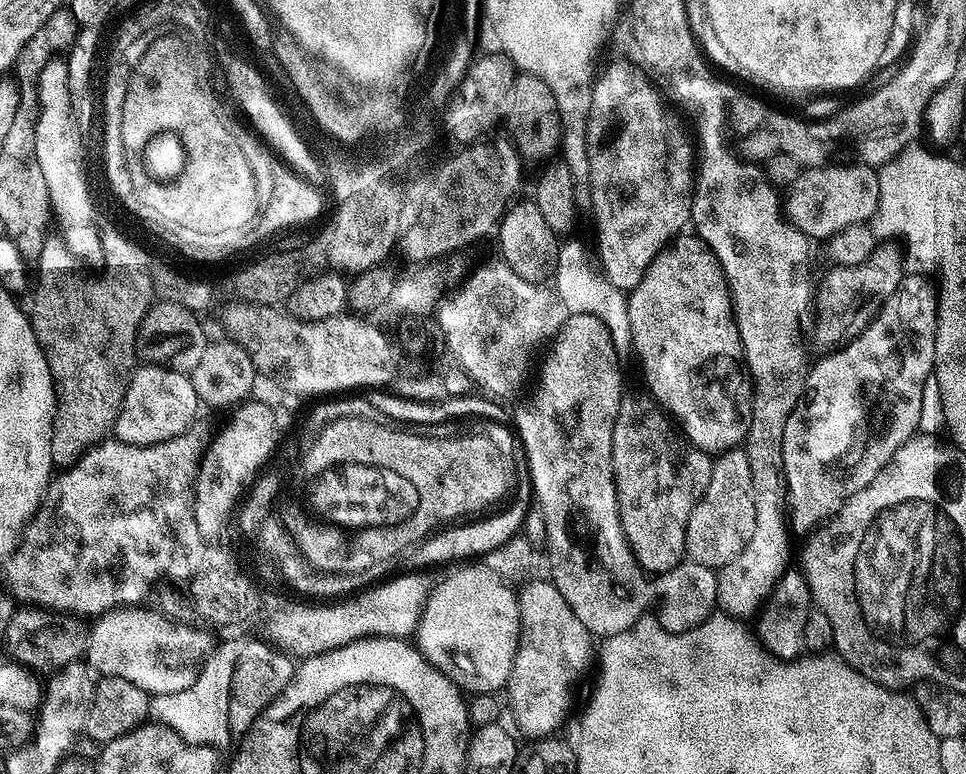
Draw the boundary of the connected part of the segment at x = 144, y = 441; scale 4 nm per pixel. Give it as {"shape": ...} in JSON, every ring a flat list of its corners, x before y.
{"shape":[[145,363,133,371,126,394,122,398,122,406,114,429,115,439,134,446,150,446,158,442,166,442,193,427,192,419,196,416,196,408,199,409,200,407,201,402,196,397,191,375,184,373,183,376,182,373,175,372,172,366]]}

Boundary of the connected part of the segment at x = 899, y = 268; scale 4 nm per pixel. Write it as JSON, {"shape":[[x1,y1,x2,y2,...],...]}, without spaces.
{"shape":[[877,247,871,259,858,266,829,267,824,281,819,281,816,299,814,301,814,329,816,340,824,350,835,350,853,340,880,313,880,307,894,294,906,275,906,269,900,262,899,247]]}

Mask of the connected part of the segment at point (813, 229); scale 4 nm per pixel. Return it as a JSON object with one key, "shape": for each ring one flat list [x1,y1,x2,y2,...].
{"shape":[[863,162,808,166,786,192,786,215,809,241,827,242,848,226,871,221,880,197,880,174]]}

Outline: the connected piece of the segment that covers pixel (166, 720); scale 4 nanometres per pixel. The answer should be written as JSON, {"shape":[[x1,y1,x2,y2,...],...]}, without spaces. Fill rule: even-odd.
{"shape":[[217,643,204,657,199,674,190,686,186,686,186,690,153,696,149,699,148,710,151,719,157,724,165,724,166,727,173,728,191,744,209,744,217,750,225,750,224,748,228,747,231,749,234,737,230,718,230,682,234,678,234,666,239,657,239,643]]}

